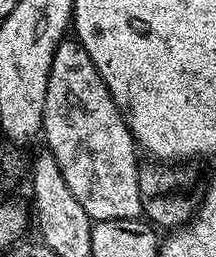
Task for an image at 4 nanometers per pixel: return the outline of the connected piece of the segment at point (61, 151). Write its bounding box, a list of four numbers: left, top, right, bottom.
[41,39,142,223]

